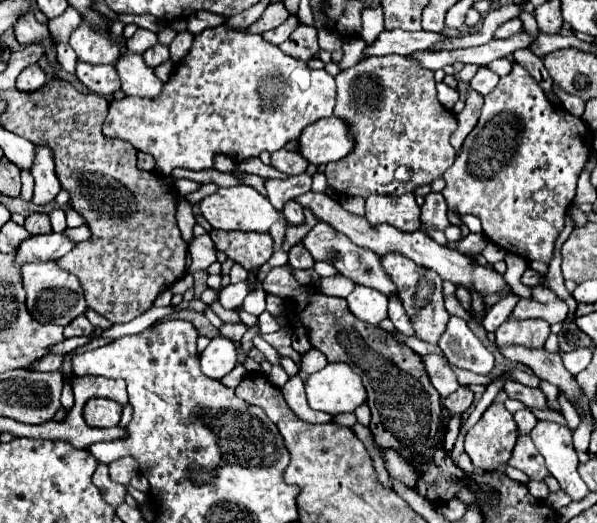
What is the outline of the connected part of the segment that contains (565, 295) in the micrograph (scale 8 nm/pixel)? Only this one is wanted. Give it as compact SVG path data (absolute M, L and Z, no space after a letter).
M567 215L567 225L565 225L565 229L563 229L563 233L559 235L557 241L555 243L555 253L553 259L549 263L549 270L546 277L548 287L552 289L556 295L561 298L565 303L567 303L569 307L569 313L567 315L566 321L573 322L575 320L575 311L577 309L577 302L571 296L571 293L567 291L564 285L564 278L562 276L561 271L561 243L571 235L571 231L573 231L573 223L571 223L571 217Z

